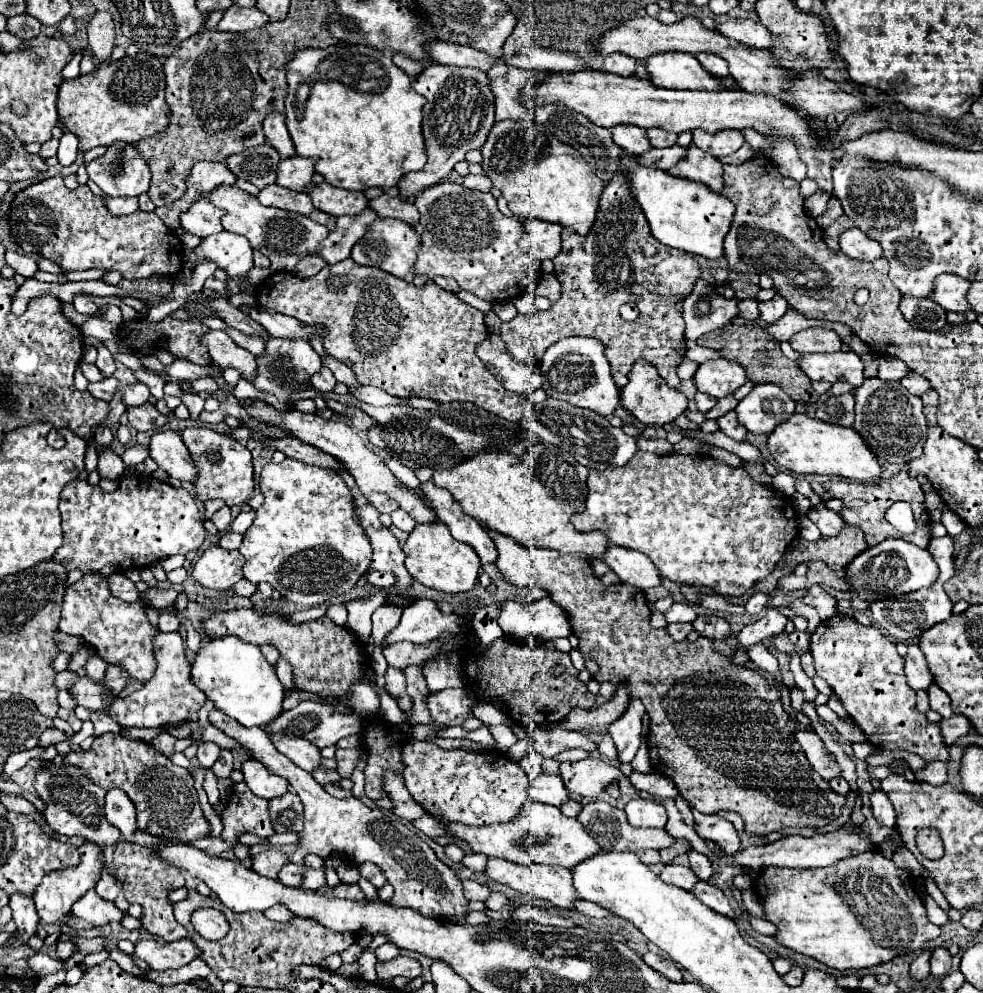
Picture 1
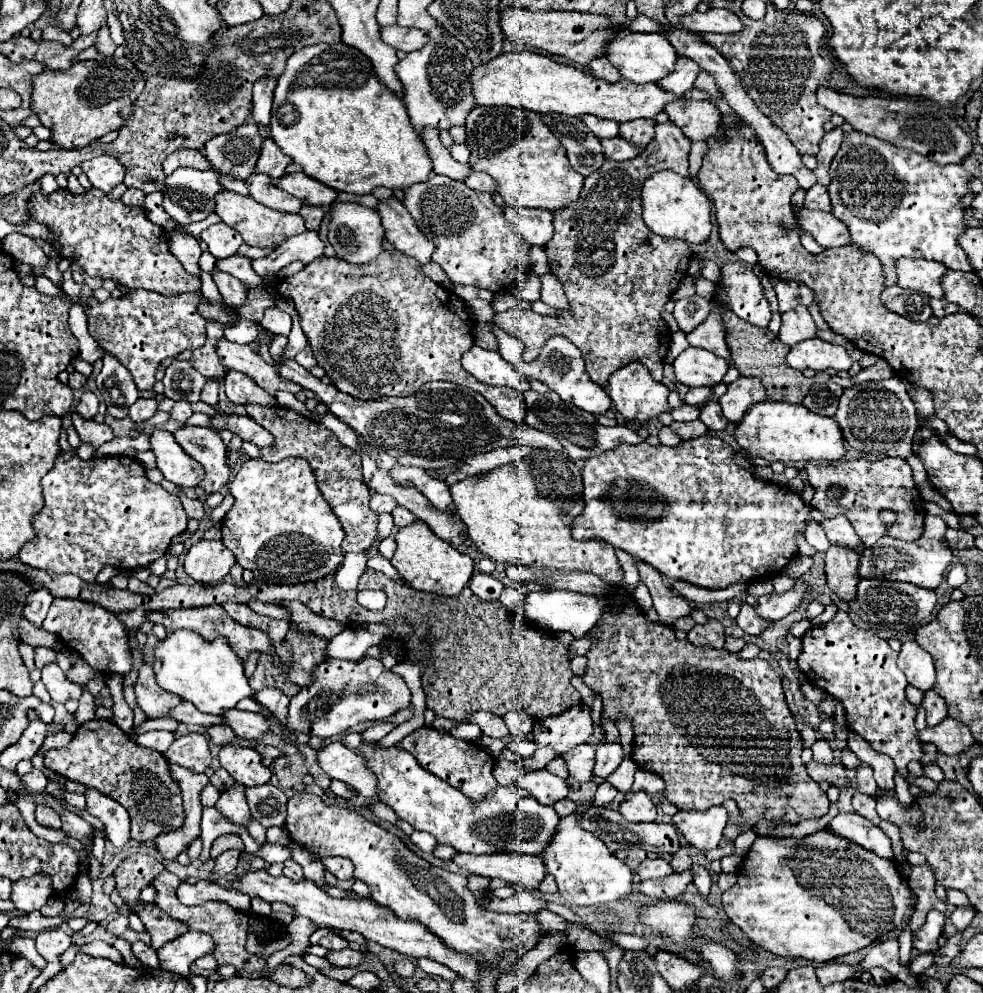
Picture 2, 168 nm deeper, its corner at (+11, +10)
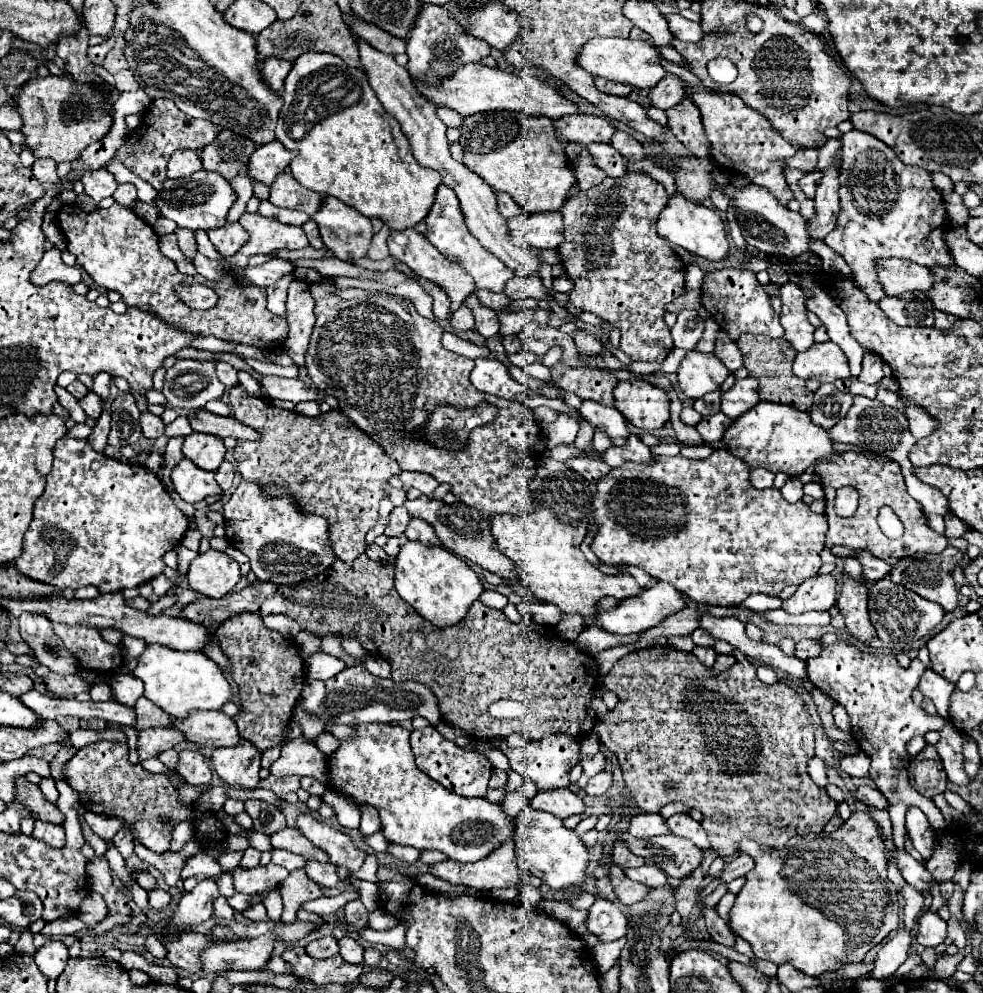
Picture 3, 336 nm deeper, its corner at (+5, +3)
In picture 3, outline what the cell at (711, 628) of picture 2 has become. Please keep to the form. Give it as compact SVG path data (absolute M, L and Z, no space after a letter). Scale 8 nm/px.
M694 647L694 651L692 651L696 657L698 657L698 661L702 663L702 665L706 665L706 667L712 667L714 665L714 661L716 661L716 651L714 649L706 649L706 647Z

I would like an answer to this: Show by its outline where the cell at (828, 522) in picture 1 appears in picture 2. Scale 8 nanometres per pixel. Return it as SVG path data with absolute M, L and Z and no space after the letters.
M838 514L836 518L824 518L822 528L824 528L824 532L832 544L844 544L848 548L856 548L858 552L862 552L864 546L862 546L860 538L856 536L856 532L854 532L854 528L846 516Z

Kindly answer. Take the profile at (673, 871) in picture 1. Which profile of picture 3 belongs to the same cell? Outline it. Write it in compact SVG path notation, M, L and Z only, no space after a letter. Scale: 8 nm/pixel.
M642 865L638 869L626 869L624 871L626 877L630 877L632 881L638 881L646 887L660 887L660 885L666 885L666 875L664 871L660 871L658 867L654 865Z

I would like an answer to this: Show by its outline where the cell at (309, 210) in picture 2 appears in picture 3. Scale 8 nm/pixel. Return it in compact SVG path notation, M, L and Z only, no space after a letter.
M312 219L306 221L306 223L302 225L302 229L306 231L306 237L308 237L310 247L314 247L314 249L322 249L322 247L324 247L324 243L322 243L322 239L320 239L320 233L318 233L318 227L316 227L316 223L314 223Z

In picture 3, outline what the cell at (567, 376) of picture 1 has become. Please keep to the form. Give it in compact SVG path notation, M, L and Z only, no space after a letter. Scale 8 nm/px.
M584 401L580 407L580 415L594 425L598 431L606 433L606 437L612 441L612 445L622 445L630 437L630 431L626 427L626 419L622 413L614 407L606 407L594 401Z

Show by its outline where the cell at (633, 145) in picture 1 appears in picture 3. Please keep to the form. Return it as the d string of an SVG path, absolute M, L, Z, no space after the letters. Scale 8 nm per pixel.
M586 113L564 115L562 119L554 121L554 129L556 129L556 137L560 141L580 143L580 145L608 143L612 133L616 131L608 119L596 117L596 115L586 115Z

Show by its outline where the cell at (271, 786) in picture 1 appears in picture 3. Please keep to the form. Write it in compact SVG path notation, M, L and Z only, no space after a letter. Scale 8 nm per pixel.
M240 739L234 747L214 749L210 757L218 777L230 787L256 789L260 777L260 751L246 739Z

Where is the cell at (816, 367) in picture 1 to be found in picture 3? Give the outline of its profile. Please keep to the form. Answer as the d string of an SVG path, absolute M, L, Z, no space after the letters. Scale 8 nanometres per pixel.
M814 343L808 351L794 359L794 375L800 379L816 379L820 383L834 383L836 379L850 379L848 357L832 343Z

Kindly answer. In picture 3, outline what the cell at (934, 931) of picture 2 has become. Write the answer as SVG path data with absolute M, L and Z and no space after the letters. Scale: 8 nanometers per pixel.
M924 911L918 921L916 921L916 941L924 947L938 947L940 943L946 941L946 921L942 921L938 917L938 913L932 911Z

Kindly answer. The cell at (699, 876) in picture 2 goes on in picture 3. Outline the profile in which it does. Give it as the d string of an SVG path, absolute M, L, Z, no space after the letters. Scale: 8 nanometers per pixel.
M706 907L706 909L702 909L702 915L706 919L706 927L708 927L710 939L716 941L716 943L720 943L720 945L726 945L726 947L734 949L736 939L732 935L732 931L728 929L726 921L716 913L716 909L714 907Z

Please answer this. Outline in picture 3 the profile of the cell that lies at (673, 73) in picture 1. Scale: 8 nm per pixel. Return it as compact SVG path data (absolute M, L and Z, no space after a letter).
M610 37L590 39L578 51L576 63L594 77L604 77L604 79L612 79L618 83L628 83L628 85L634 85L638 89L650 89L666 75L666 71L660 65L660 53L650 41L610 39Z

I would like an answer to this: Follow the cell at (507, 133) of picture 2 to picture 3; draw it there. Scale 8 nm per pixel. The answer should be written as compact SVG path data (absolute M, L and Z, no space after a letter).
M486 111L474 113L462 119L460 125L460 145L464 147L464 165L480 175L496 193L508 193L516 203L530 215L538 211L558 211L566 201L566 195L572 185L576 185L574 173L570 171L568 159L554 135L554 123L546 117L536 117L530 113L510 113L510 111Z

